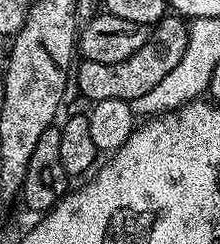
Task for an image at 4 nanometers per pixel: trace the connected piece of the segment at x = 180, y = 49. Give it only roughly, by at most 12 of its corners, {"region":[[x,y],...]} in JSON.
{"region":[[166,17],[127,61],[90,59],[75,87],[90,104],[143,97],[183,58],[189,29]]}

